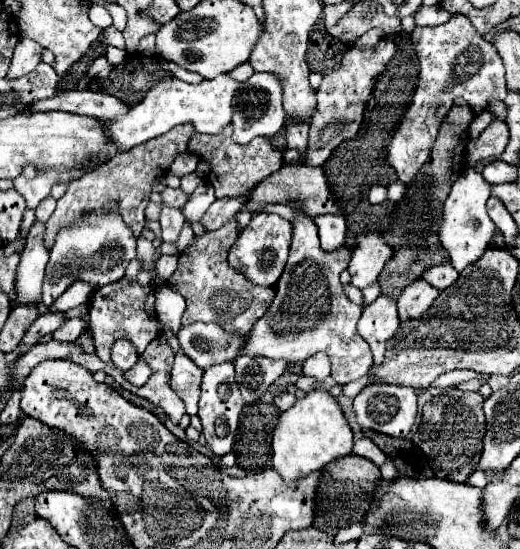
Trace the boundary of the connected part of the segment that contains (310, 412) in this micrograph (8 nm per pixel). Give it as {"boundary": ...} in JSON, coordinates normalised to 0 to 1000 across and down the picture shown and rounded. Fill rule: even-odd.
{"boundary":[[[604,707],[585,725],[569,729],[558,747],[538,754],[523,798],[523,849],[554,885],[565,885],[569,874],[619,856],[646,834],[673,827],[677,809],[677,780],[646,725],[627,707]]]}

